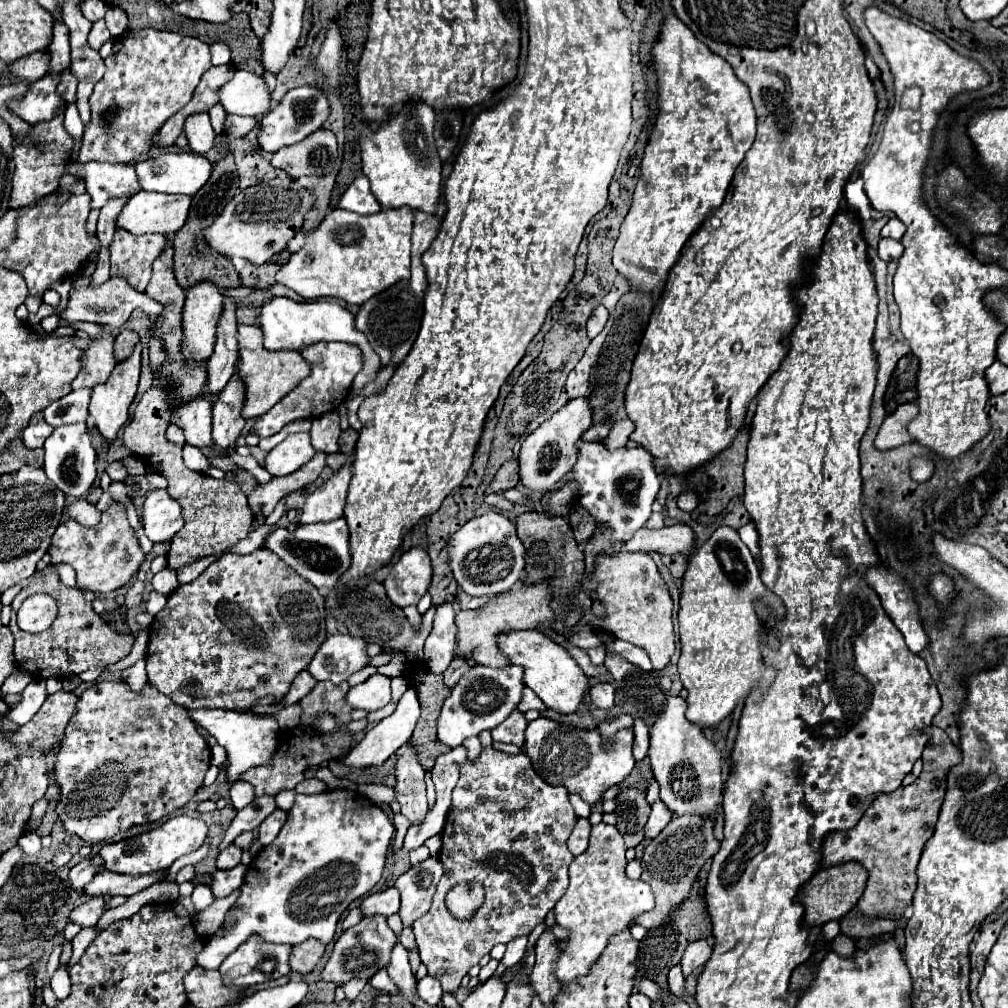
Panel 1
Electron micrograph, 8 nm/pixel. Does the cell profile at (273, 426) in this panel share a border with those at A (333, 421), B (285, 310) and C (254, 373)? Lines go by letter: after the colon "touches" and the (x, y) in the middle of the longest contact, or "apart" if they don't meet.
A: touches (324, 413)
B: touches (347, 343)
C: touches (294, 387)

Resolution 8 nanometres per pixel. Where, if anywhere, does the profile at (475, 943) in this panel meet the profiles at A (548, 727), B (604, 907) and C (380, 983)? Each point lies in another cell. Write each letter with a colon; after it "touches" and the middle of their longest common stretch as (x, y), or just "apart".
A: touches (541, 776)
B: touches (568, 883)
C: apart

